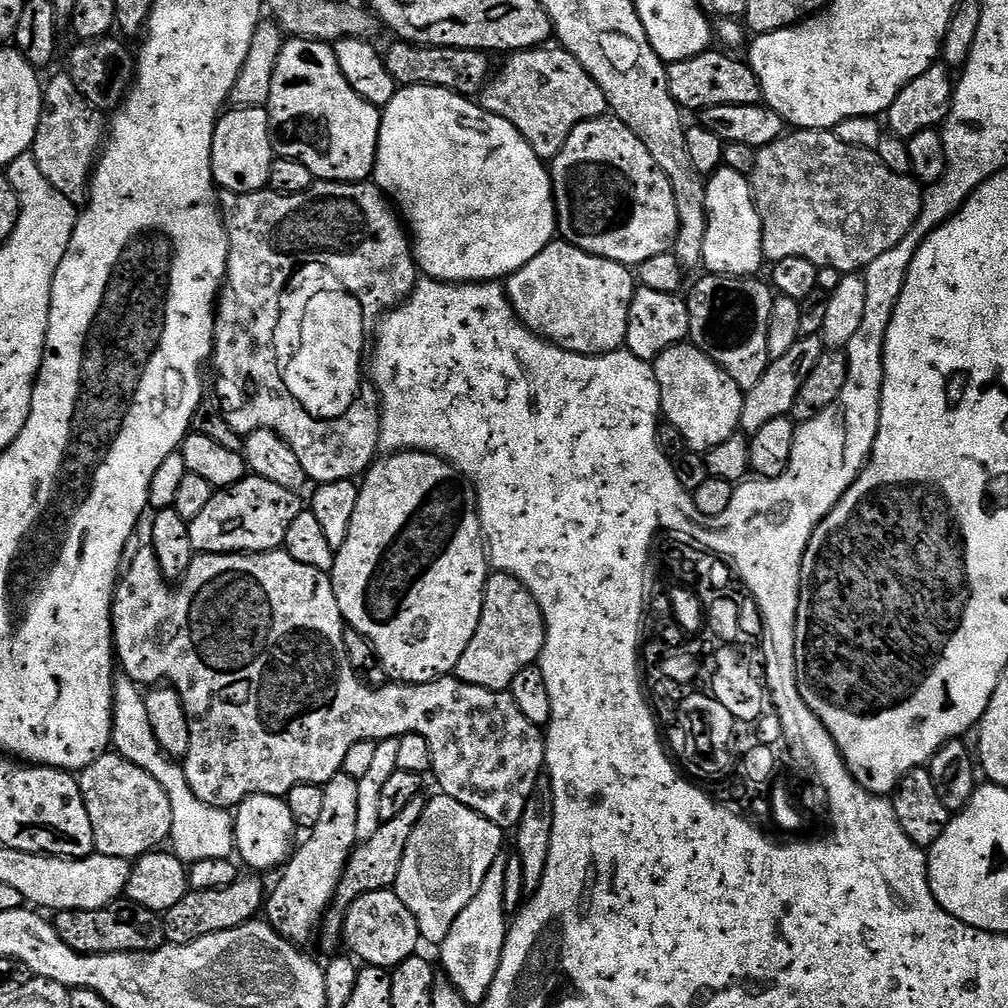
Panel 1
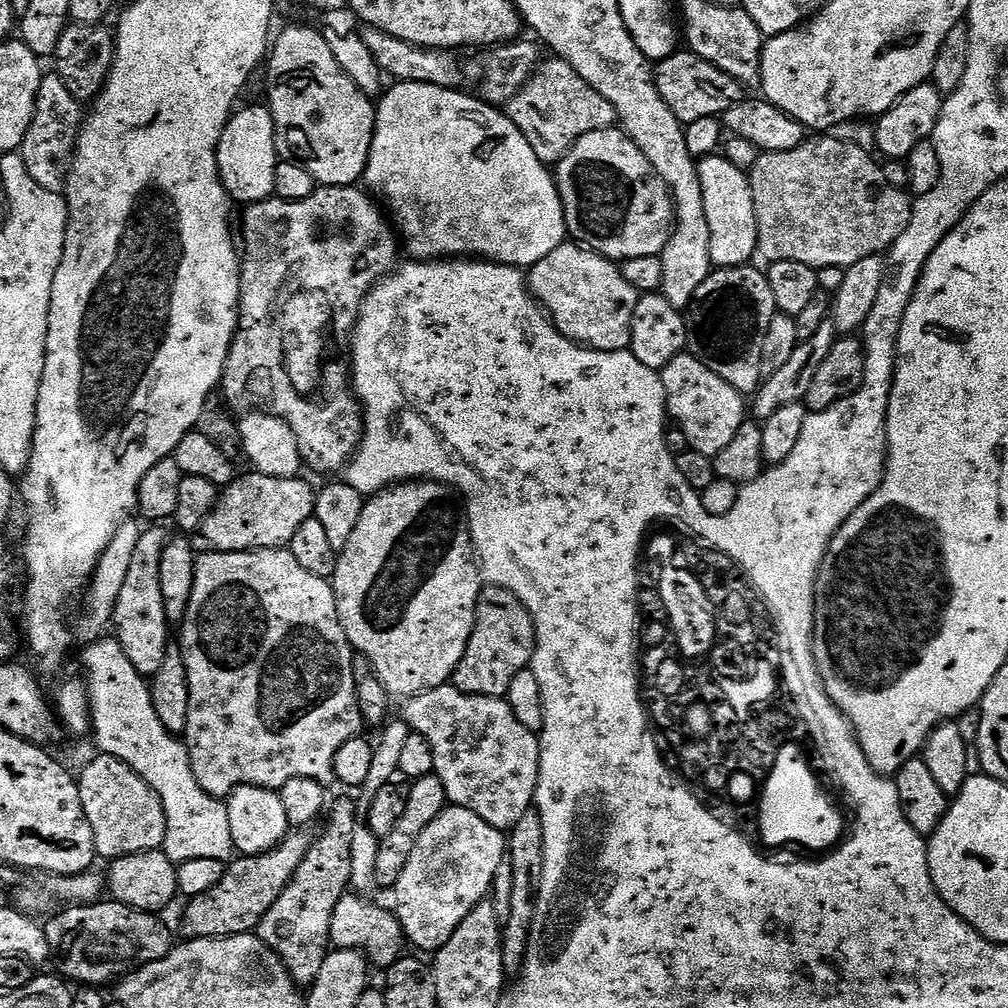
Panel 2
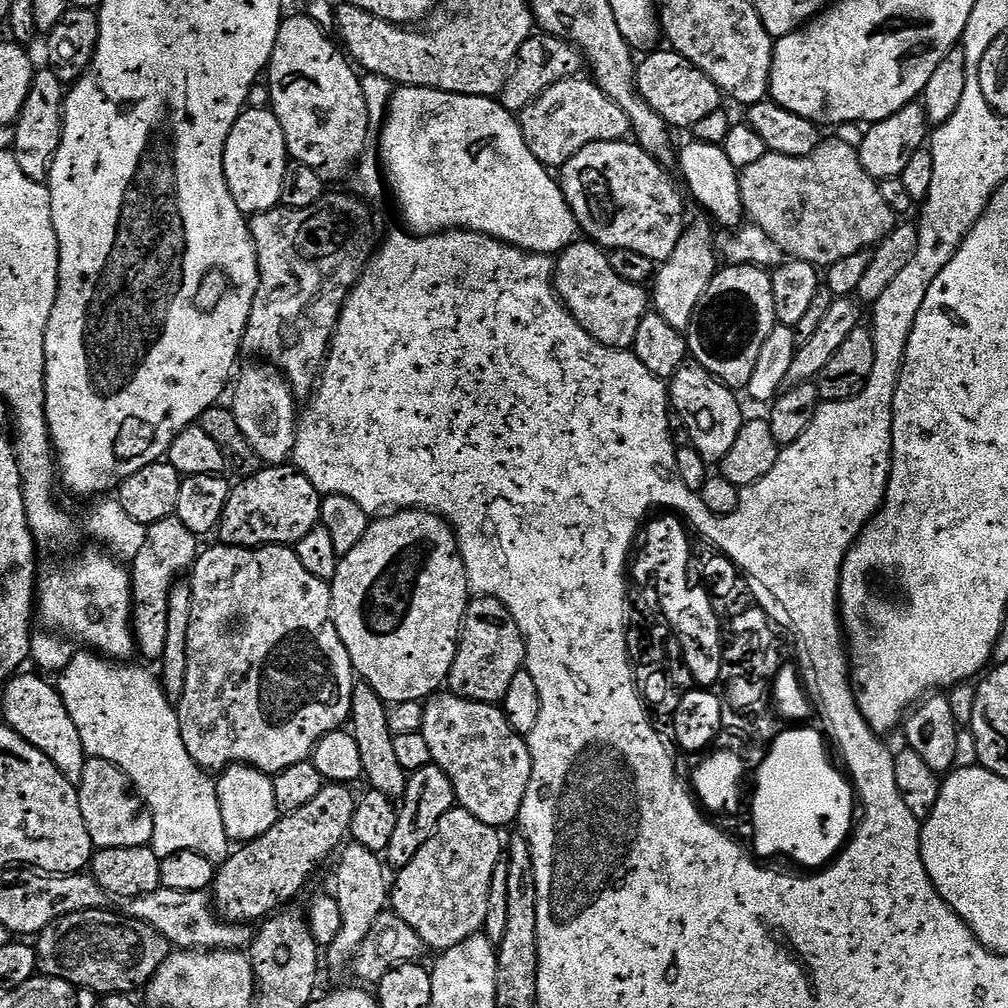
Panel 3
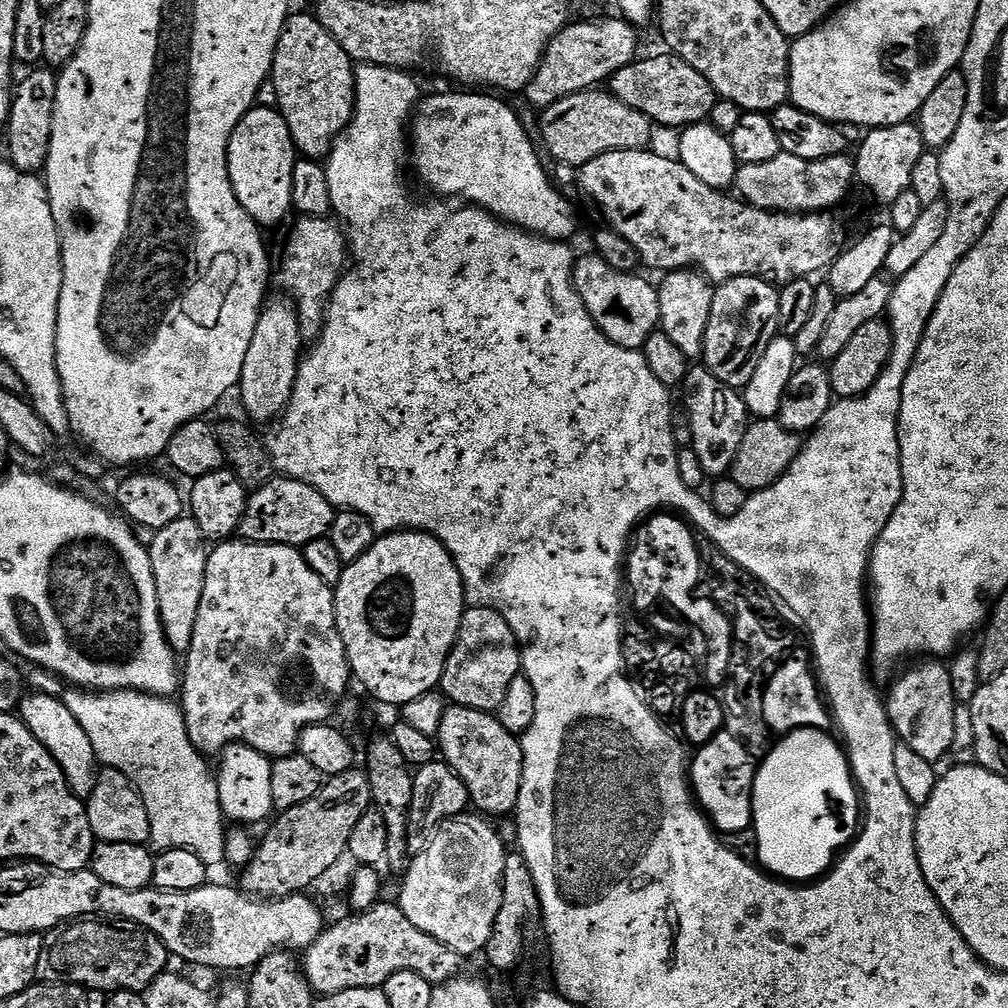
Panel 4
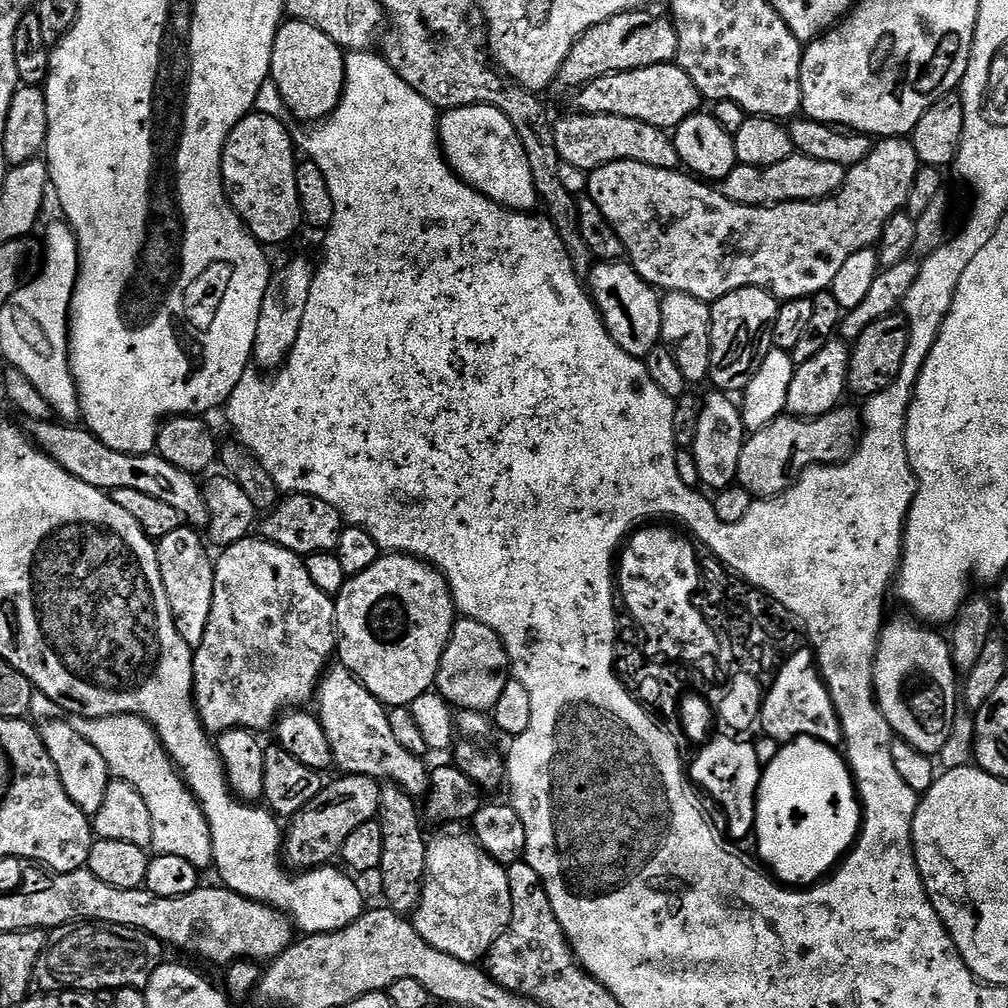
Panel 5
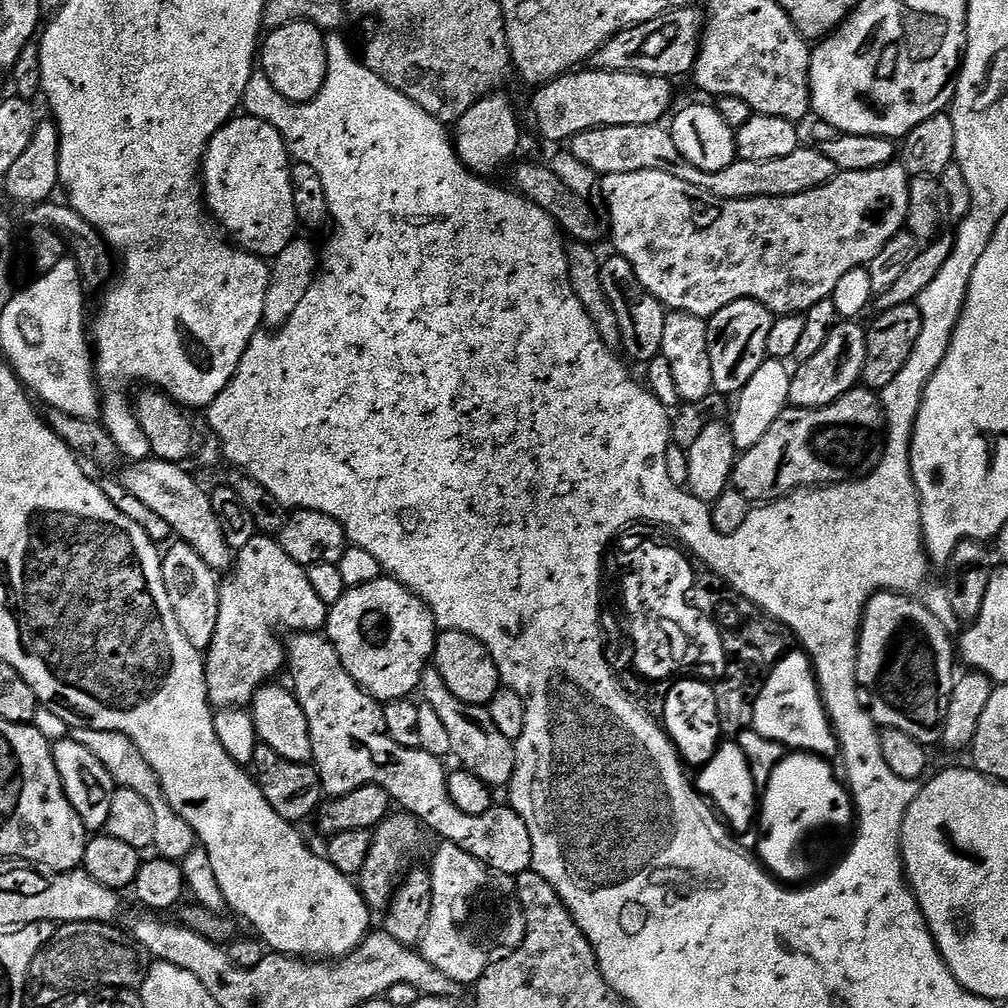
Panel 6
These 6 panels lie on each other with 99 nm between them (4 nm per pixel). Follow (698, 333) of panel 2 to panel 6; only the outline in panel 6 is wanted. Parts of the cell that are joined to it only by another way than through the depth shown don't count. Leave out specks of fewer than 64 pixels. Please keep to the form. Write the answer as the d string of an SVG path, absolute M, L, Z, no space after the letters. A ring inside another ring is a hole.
M751 298L730 302L718 314L708 320L708 345L710 366L714 370L713 389L724 396L735 397L744 389L746 382L754 378L758 366L769 359L767 342L770 340L774 314L765 304Z

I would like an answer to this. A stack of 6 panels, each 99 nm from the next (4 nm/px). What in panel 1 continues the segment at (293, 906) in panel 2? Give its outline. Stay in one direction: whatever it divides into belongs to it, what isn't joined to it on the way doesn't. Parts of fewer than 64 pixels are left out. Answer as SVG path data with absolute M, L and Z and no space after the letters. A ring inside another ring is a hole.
M342 770L334 774L330 782L322 785L324 793L318 826L314 826L307 833L308 841L291 853L279 873L280 881L267 893L262 909L266 922L291 944L308 946L304 944L311 940L313 943L326 913L333 907L342 874L358 843L359 785L359 780L350 778L350 774Z

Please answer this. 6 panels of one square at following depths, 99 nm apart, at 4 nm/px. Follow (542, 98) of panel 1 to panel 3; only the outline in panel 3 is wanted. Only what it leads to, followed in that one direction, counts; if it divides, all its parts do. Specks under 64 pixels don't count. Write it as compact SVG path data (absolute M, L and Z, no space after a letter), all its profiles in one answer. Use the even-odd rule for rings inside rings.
M584 79L563 80L550 86L550 90L546 90L535 102L526 106L524 112L519 113L520 129L534 154L534 158L538 158L538 162L549 170L563 169L564 164L570 158L574 158L574 154L578 154L578 150L582 150L594 142L623 140L632 132L632 123L628 115L622 110L622 106L615 104L602 91L599 84L591 79L588 79L589 81Z

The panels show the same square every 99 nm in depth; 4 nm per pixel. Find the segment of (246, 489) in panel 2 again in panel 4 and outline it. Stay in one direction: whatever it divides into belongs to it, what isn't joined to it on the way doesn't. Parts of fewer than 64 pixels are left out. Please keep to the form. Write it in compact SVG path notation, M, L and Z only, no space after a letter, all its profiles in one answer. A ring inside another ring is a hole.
M273 478L249 495L246 514L240 523L239 535L250 544L285 544L303 549L304 545L327 537L337 509L301 480Z

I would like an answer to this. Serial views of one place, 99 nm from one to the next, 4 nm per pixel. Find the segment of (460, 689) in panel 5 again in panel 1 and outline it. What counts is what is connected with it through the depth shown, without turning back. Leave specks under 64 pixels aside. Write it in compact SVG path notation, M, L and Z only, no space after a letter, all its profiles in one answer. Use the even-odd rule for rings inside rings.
M493 571L484 588L484 605L478 630L466 646L466 654L458 658L454 673L457 680L470 686L482 686L495 692L509 691L521 670L533 667L539 661L546 642L544 615L530 590L505 572Z

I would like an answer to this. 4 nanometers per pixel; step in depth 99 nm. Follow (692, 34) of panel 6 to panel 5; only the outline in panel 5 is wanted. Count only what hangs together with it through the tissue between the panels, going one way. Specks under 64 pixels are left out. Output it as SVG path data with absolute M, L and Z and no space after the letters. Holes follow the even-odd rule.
M651 11L623 12L582 34L574 42L574 50L566 56L562 70L556 75L555 91L575 94L603 76L615 72L629 72L646 66L671 64L676 59L678 34L676 26L667 15L651 16Z

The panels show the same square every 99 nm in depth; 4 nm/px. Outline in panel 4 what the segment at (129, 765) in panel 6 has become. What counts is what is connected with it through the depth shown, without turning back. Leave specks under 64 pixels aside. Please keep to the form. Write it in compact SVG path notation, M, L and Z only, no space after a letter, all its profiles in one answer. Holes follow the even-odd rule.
M68 690L62 696L65 706L78 718L78 726L86 730L90 746L94 746L97 761L105 769L120 772L136 787L150 818L151 838L149 847L159 854L170 849L188 849L198 854L209 868L225 863L227 840L226 819L219 804L217 777L208 769L209 761L201 756L190 742L184 713L169 699L150 696L147 692L94 692Z

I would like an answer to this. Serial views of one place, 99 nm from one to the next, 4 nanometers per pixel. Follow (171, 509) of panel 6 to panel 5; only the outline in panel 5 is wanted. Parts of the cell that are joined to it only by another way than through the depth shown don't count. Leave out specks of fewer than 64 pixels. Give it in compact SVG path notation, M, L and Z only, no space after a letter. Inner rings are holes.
M55 419L31 421L30 439L41 452L58 462L66 474L78 478L78 482L86 482L86 486L94 486L99 492L109 494L114 490L138 490L142 494L150 494L150 498L159 498L174 506L181 521L197 530L207 529L208 511L201 481L196 481L199 479L193 473L178 470L178 466L166 462L159 454L110 450L110 446L106 446L87 428Z

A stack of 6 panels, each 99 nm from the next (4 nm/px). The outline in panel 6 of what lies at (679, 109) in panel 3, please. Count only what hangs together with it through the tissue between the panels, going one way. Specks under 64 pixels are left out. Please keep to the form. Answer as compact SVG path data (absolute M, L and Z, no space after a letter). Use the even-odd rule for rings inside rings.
M589 67L588 72L584 71L566 72L535 89L532 112L536 115L537 128L546 139L568 142L591 128L660 124L663 116L667 117L673 111L673 81L667 76L647 76L641 72L602 72L593 67Z

